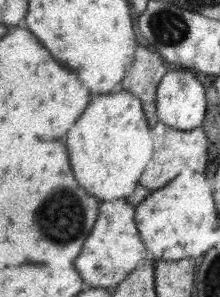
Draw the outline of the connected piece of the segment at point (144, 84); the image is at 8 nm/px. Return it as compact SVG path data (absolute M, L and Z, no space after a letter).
M145 45L135 47L134 58L118 89L127 91L139 99L147 127L151 129L158 123L155 113L156 88L167 69L165 61Z

